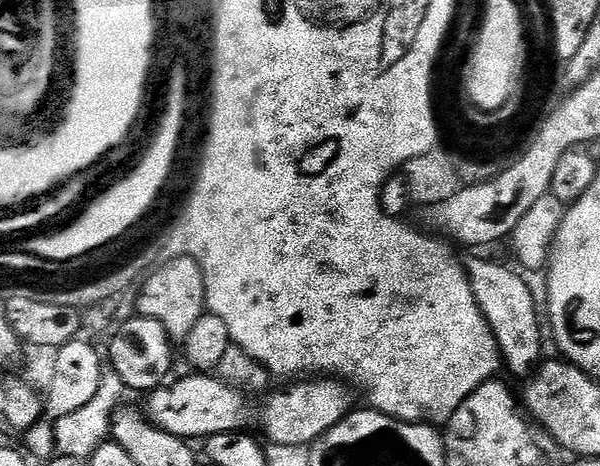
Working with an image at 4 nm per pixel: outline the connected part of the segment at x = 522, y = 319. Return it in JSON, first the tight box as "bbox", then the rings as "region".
{"bbox":[465,254,545,377],"region":[[[471,254],[471,257],[465,260],[467,277],[469,286],[473,290],[473,298],[477,298],[477,306],[481,310],[485,322],[489,322],[491,333],[497,338],[502,367],[508,368],[515,376],[530,377],[533,369],[545,356],[543,355],[543,332],[539,329],[540,305],[539,308],[535,305],[535,296],[531,293],[530,286],[513,269],[506,268],[505,265],[498,264],[495,260],[482,260],[479,256],[482,255]]]}

